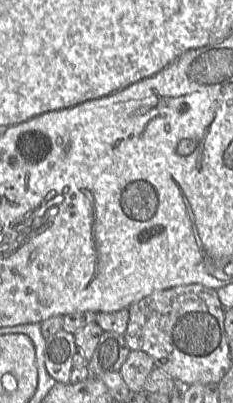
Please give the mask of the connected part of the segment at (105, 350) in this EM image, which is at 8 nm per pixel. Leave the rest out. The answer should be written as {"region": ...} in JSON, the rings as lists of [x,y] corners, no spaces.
{"region":[[[104,331],[92,357],[86,363],[90,375],[119,372],[130,351],[123,335]]]}

